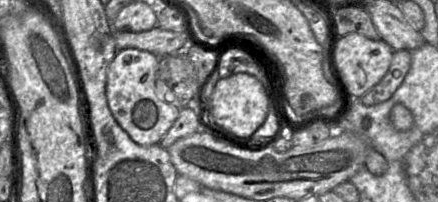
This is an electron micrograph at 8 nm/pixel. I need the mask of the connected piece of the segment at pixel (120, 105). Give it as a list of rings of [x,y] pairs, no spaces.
[[[137,48],[119,49],[108,66],[106,95],[110,111],[129,137],[141,146],[159,144],[179,116],[181,107],[161,101],[155,91],[160,57]]]

